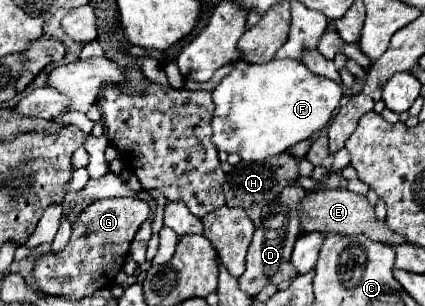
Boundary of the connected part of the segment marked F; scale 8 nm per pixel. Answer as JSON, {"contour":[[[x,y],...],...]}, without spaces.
{"contour":[[[273,59],[263,65],[237,65],[213,89],[213,143],[219,151],[239,153],[243,161],[275,157],[321,131],[341,97],[335,81],[311,73],[303,63]]]}

